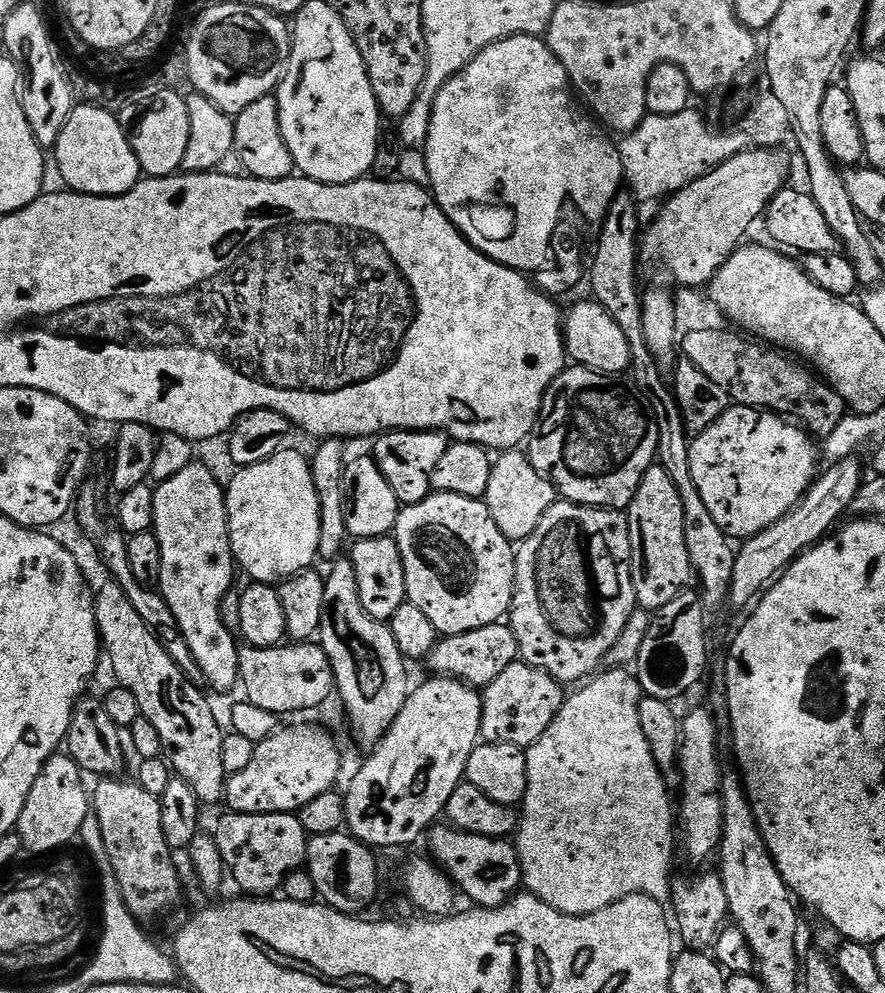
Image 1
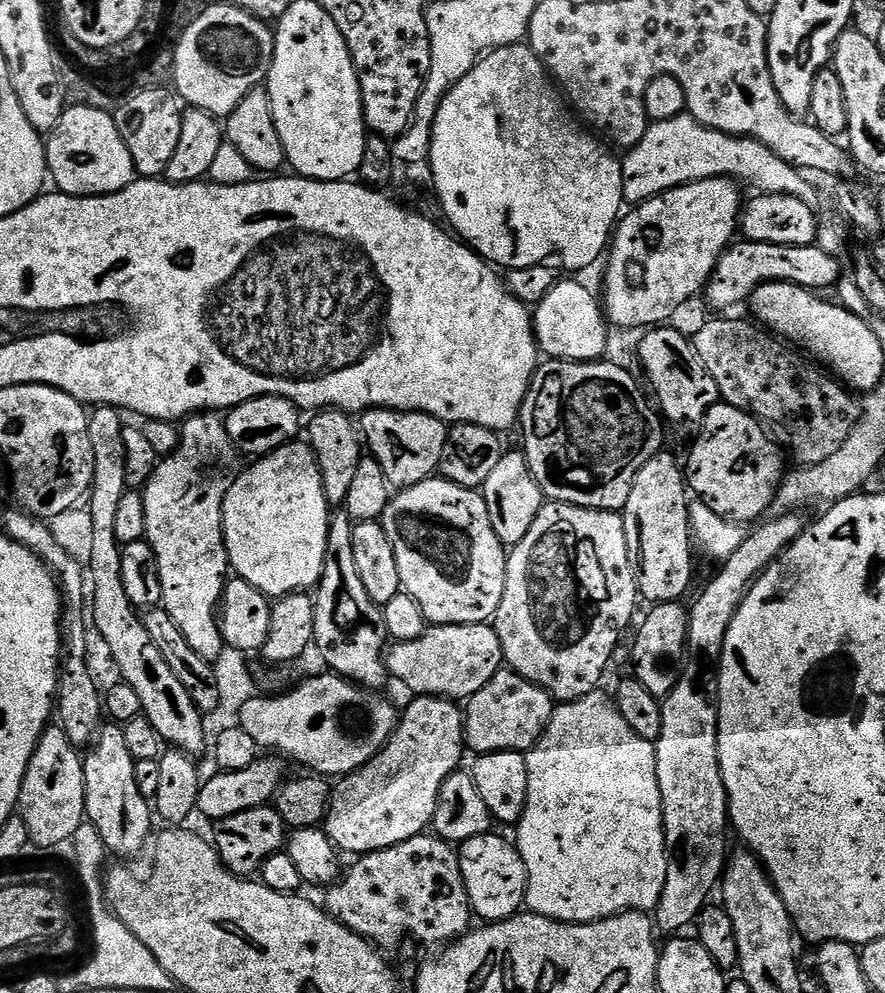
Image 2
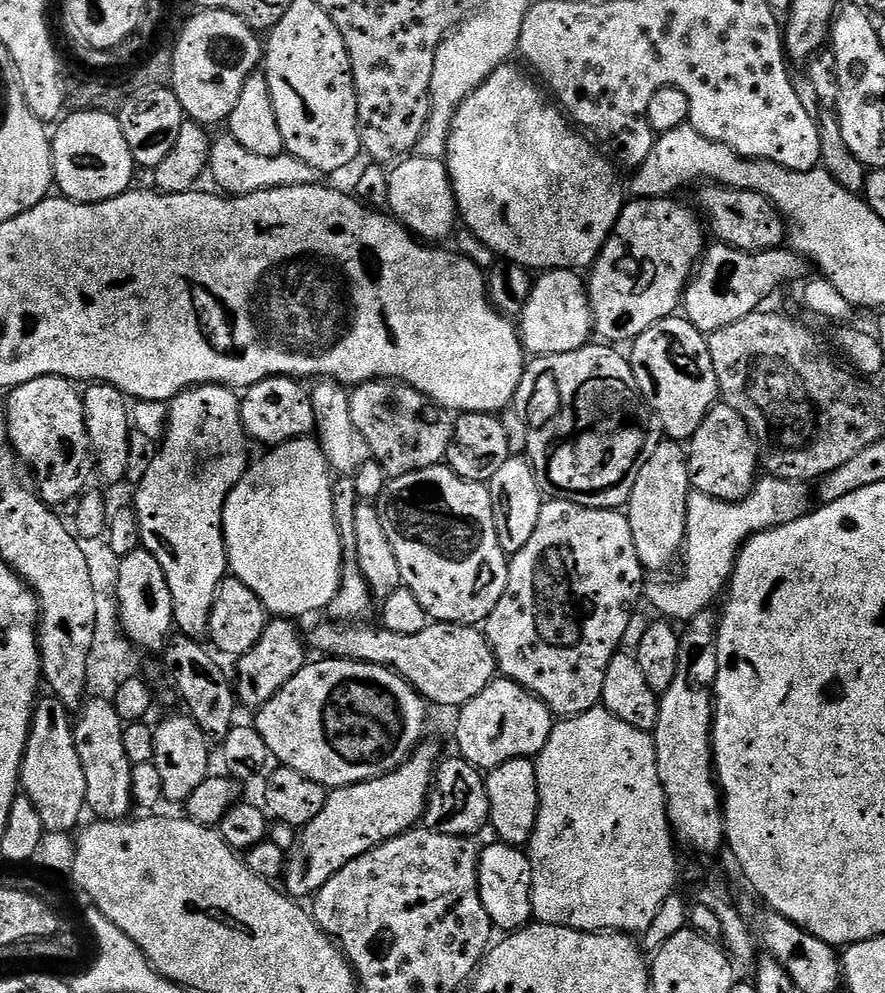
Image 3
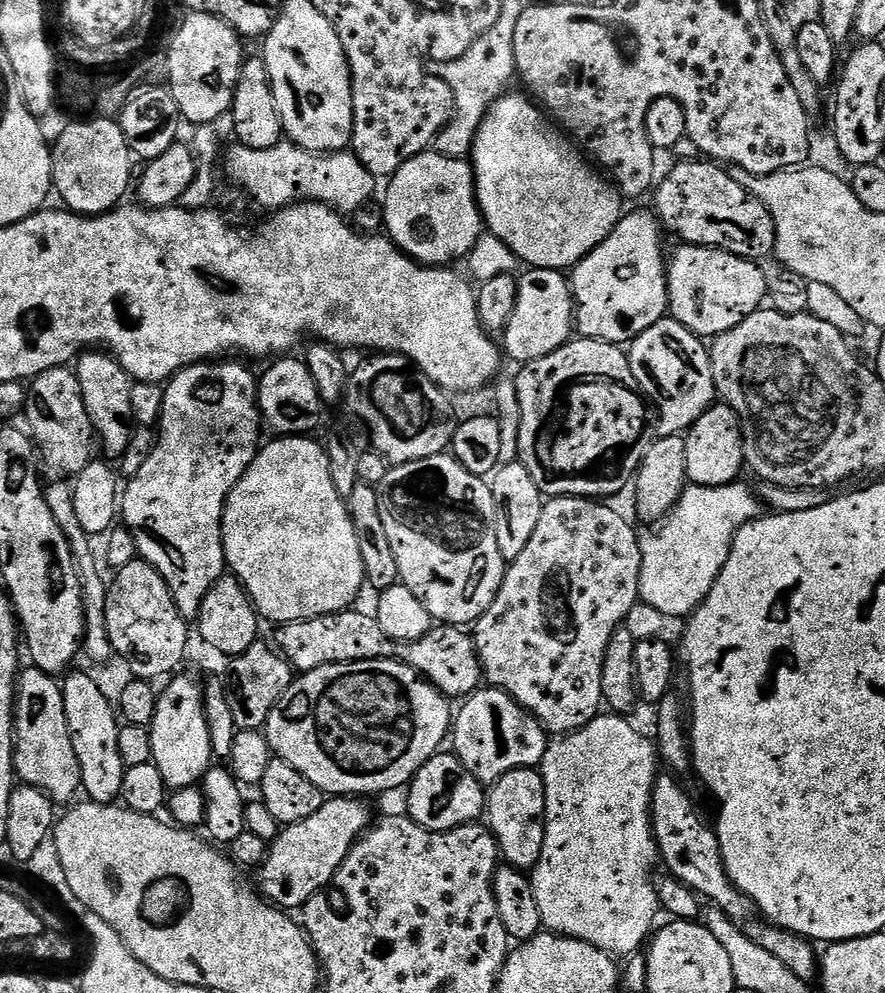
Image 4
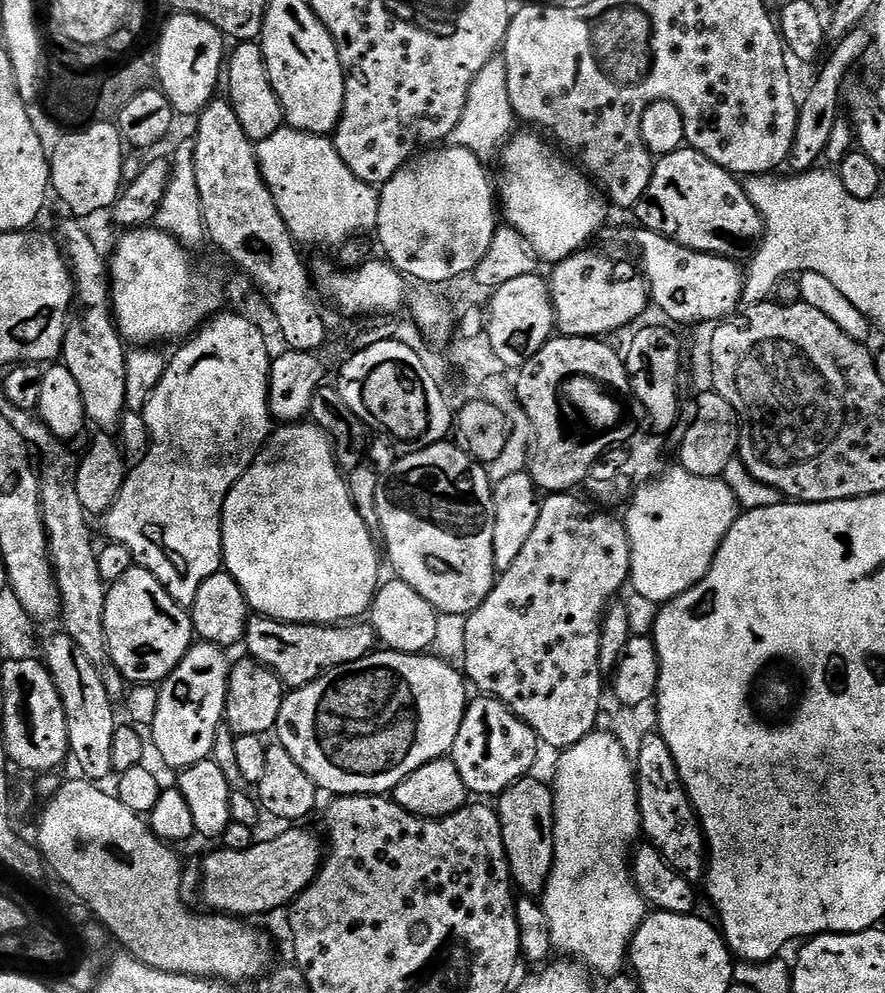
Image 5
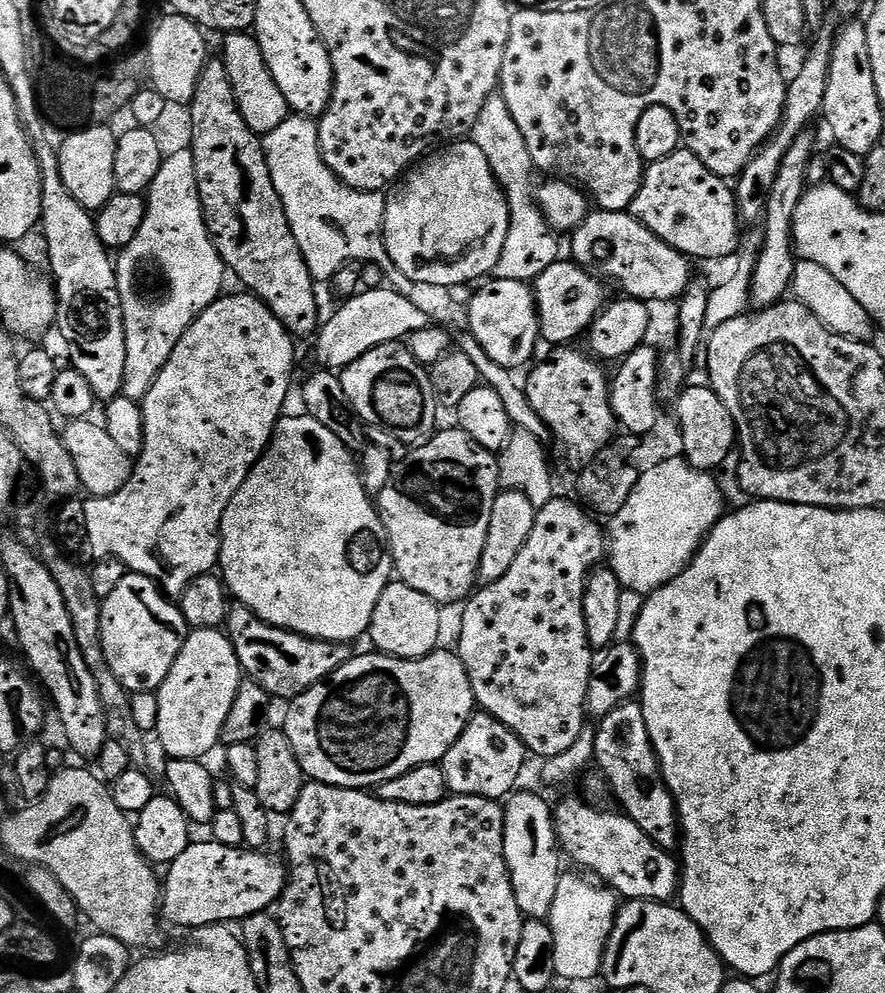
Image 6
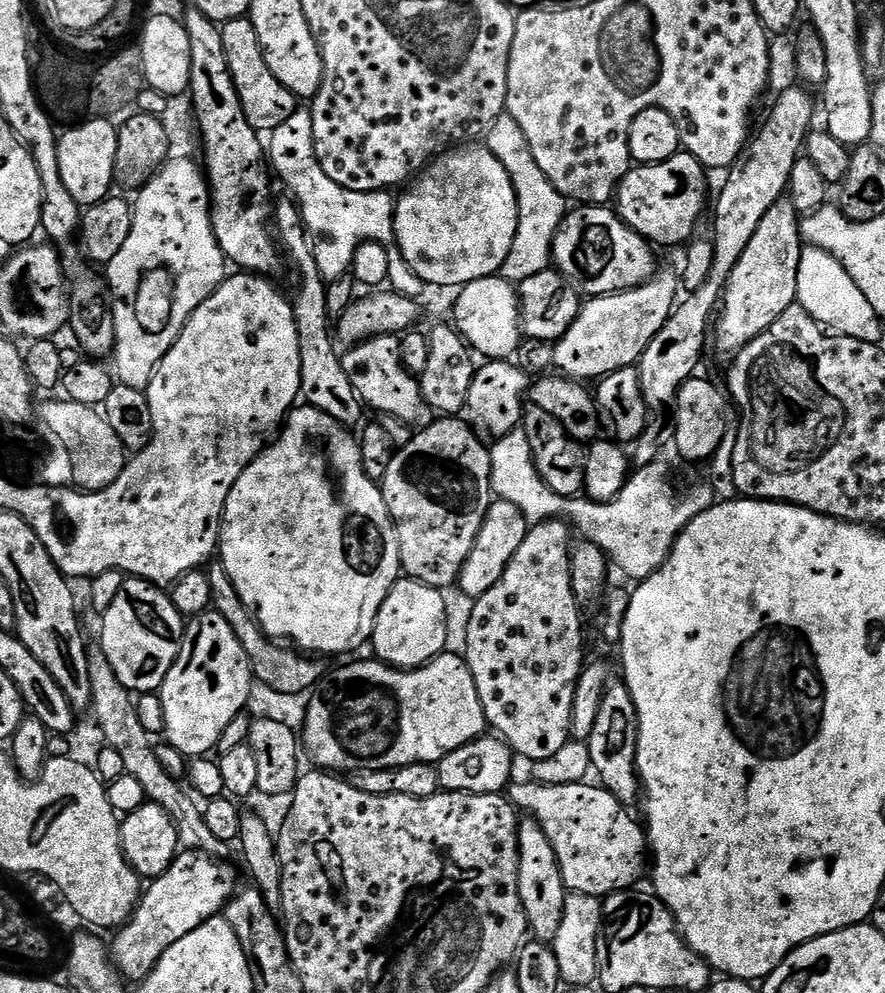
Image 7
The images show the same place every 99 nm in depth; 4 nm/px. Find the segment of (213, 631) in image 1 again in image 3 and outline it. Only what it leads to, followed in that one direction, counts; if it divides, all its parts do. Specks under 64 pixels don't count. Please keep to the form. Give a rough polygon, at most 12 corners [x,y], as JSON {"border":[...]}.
{"border":[[199,384],[135,485],[179,635],[229,575],[226,498],[250,463],[241,397]]}

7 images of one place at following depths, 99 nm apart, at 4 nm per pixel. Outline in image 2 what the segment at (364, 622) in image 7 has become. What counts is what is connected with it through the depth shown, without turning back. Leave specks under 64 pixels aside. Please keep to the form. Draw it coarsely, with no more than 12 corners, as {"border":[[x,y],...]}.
{"border":[[293,442],[228,485],[231,571],[269,598],[312,590],[330,502]]}

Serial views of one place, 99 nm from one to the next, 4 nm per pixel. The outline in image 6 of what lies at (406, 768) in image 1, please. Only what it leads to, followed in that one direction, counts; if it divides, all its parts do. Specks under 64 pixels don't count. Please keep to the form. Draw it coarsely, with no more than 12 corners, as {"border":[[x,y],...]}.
{"border":[[189,843],[162,880],[180,928],[231,925],[288,887],[268,850]]}

